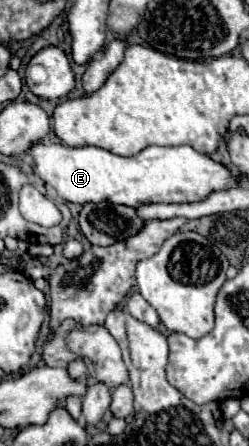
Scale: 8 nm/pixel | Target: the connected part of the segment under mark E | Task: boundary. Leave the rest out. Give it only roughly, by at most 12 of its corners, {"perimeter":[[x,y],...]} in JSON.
{"perimeter":[[32,143],[70,203],[200,201],[232,173],[188,145],[120,157]]}

